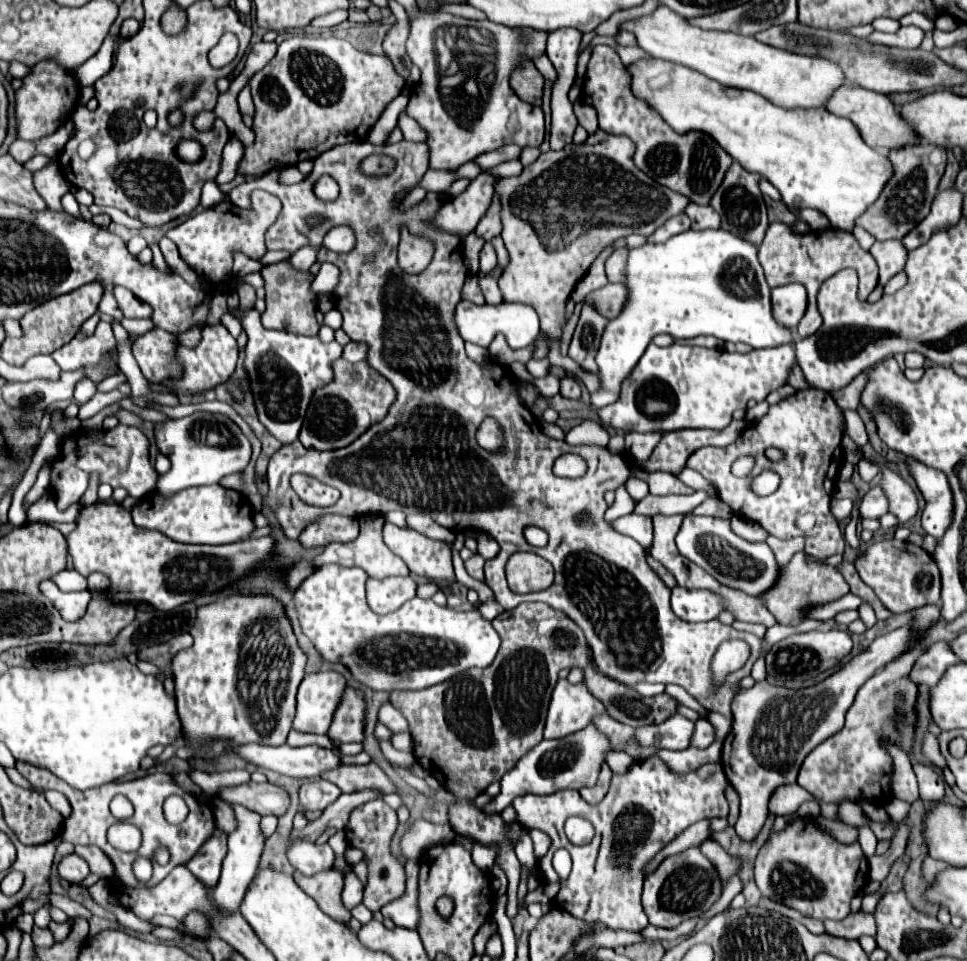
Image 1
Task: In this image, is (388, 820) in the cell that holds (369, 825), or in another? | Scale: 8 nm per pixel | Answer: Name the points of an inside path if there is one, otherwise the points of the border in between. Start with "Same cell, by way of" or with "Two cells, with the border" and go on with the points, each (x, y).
Same cell, by way of (371, 830), (382, 832)

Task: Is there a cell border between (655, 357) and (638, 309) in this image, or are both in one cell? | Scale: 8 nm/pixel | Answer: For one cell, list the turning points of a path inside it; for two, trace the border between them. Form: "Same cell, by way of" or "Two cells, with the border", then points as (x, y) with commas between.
Two cells, with the border (596, 410), (609, 406), (618, 400), (622, 384), (631, 376), (632, 370), (636, 367), (646, 348), (651, 343)

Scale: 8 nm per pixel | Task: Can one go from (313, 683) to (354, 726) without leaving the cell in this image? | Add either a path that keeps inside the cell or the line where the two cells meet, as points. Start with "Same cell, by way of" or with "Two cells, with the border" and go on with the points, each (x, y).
Two cells, with the border (328, 735), (328, 730), (331, 728), (333, 722), (333, 715), (336, 713), (336, 710), (340, 707), (346, 688), (348, 687)

